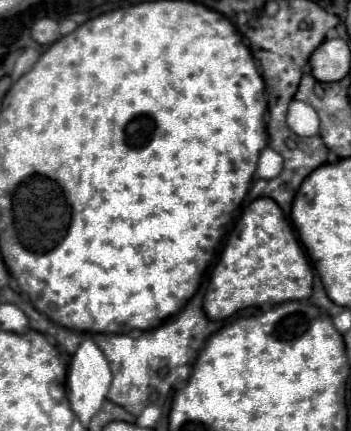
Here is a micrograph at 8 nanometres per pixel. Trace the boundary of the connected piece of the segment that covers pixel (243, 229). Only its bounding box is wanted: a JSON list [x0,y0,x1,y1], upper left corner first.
[203,197,313,321]

